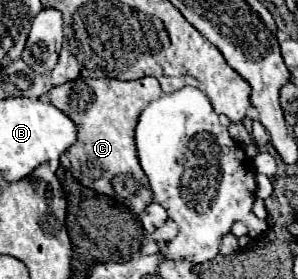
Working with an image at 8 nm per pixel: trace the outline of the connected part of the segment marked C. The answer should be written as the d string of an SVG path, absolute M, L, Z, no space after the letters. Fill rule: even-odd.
M79 77L49 91L49 101L77 125L77 141L67 151L71 173L81 181L81 185L115 197L137 215L153 201L153 193L137 159L135 127L141 111L159 97L161 87L155 77L143 77L137 81Z

